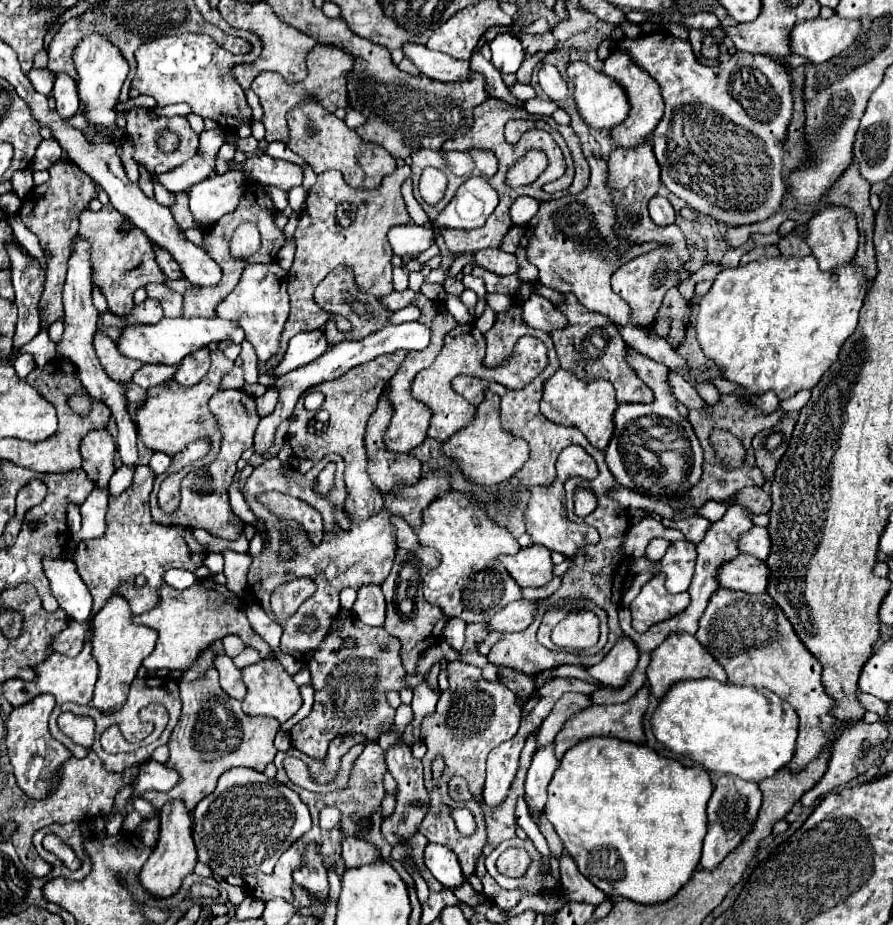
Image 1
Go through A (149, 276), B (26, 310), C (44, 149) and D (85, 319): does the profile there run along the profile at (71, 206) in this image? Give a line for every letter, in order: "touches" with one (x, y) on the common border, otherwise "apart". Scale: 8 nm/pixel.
A: touches (79, 221)
B: touches (39, 301)
C: touches (53, 163)
D: touches (65, 278)

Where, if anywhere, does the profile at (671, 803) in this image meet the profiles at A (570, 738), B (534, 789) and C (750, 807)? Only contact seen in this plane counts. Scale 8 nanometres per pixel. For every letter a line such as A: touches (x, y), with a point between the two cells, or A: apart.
A: touches (605, 736)
B: touches (547, 787)
C: touches (706, 825)

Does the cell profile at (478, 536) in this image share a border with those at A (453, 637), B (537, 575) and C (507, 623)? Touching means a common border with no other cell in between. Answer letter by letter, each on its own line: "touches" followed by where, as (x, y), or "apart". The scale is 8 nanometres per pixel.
A: touches (459, 618)
B: touches (505, 568)
C: touches (503, 608)

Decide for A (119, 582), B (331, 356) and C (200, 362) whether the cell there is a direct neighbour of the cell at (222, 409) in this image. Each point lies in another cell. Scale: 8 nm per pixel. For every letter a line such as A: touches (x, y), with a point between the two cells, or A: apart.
A: touches (174, 525)
B: touches (254, 431)
C: apart

